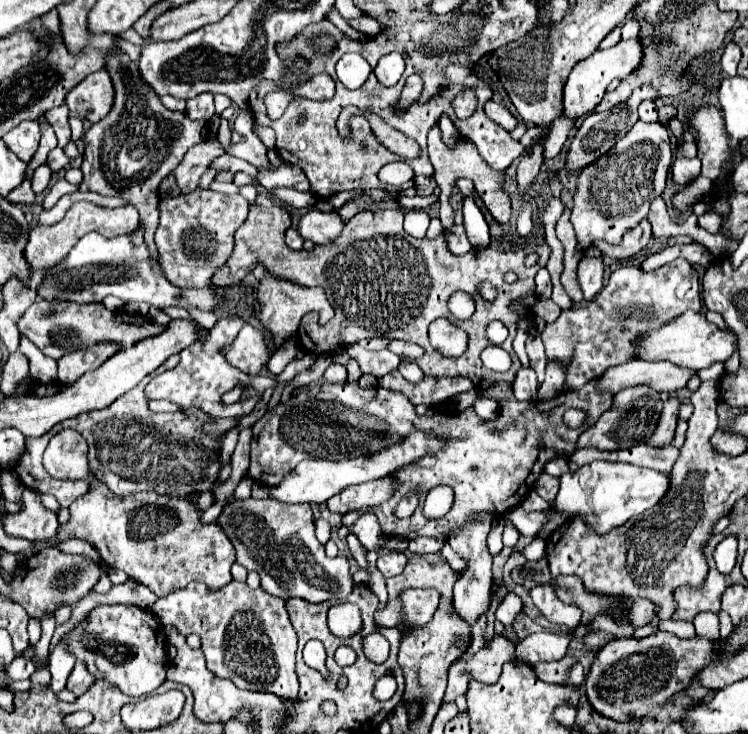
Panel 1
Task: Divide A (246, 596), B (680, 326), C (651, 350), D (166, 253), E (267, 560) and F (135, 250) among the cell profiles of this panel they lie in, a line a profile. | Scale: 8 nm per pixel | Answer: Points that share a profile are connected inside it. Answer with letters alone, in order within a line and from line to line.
A
B C
D
E
F

